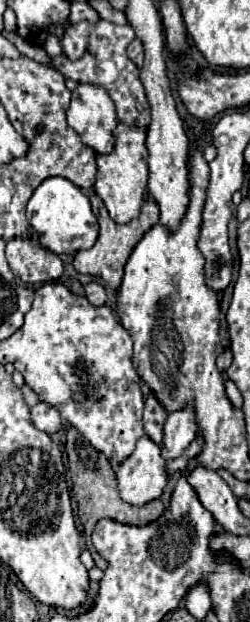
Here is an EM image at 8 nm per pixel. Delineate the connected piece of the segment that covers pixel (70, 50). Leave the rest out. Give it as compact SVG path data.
M83 20L79 24L73 24L65 30L65 36L61 40L61 46L63 46L63 54L69 58L69 60L79 60L85 50L87 50L87 44L89 44L89 36L91 36L91 30L93 30L93 24Z

